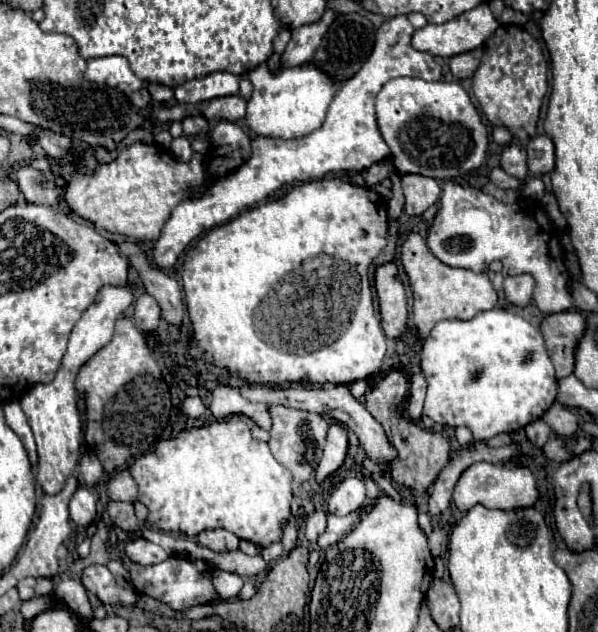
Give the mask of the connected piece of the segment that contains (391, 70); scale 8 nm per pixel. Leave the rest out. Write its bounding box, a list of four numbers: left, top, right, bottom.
[155,16,441,268]

